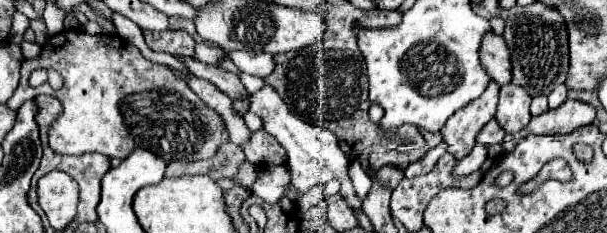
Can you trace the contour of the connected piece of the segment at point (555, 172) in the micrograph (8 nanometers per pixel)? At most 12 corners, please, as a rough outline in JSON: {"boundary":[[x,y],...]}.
{"boundary":[[563,159],[546,163],[535,178],[519,191],[530,193],[546,180],[570,179],[568,163]]}

